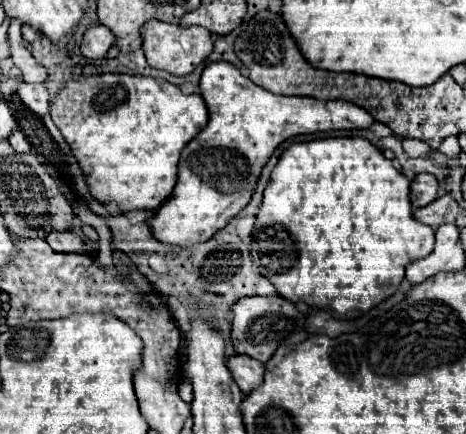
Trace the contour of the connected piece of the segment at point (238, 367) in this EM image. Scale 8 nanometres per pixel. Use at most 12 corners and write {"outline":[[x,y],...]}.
{"outline":[[234,355],[228,369],[242,389],[250,393],[264,379],[264,363]]}

